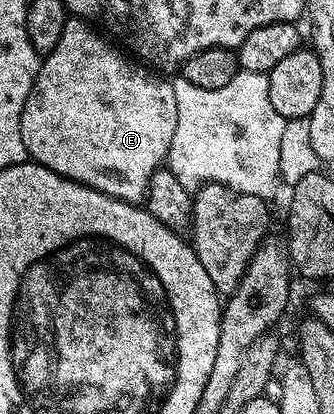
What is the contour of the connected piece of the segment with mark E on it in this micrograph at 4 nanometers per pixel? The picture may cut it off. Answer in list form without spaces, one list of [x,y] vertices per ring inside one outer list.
[[[76,17],[66,18],[65,24],[63,25],[63,37],[59,37],[59,45],[55,45],[55,49],[51,49],[49,54],[41,59],[41,68],[38,69],[38,75],[35,77],[35,85],[23,105],[23,113],[21,114],[21,136],[23,137],[25,153],[32,162],[43,165],[55,173],[59,173],[64,179],[81,183],[84,187],[90,187],[99,193],[110,195],[124,203],[141,205],[146,202],[146,196],[149,193],[149,184],[152,181],[153,175],[163,167],[163,164],[169,158],[171,137],[175,137],[175,121],[177,120],[175,89],[168,78],[154,73],[148,66],[142,65],[137,61],[128,63],[112,47],[114,44],[108,38],[105,38],[106,40],[100,39],[92,30],[96,31],[84,19]]]

